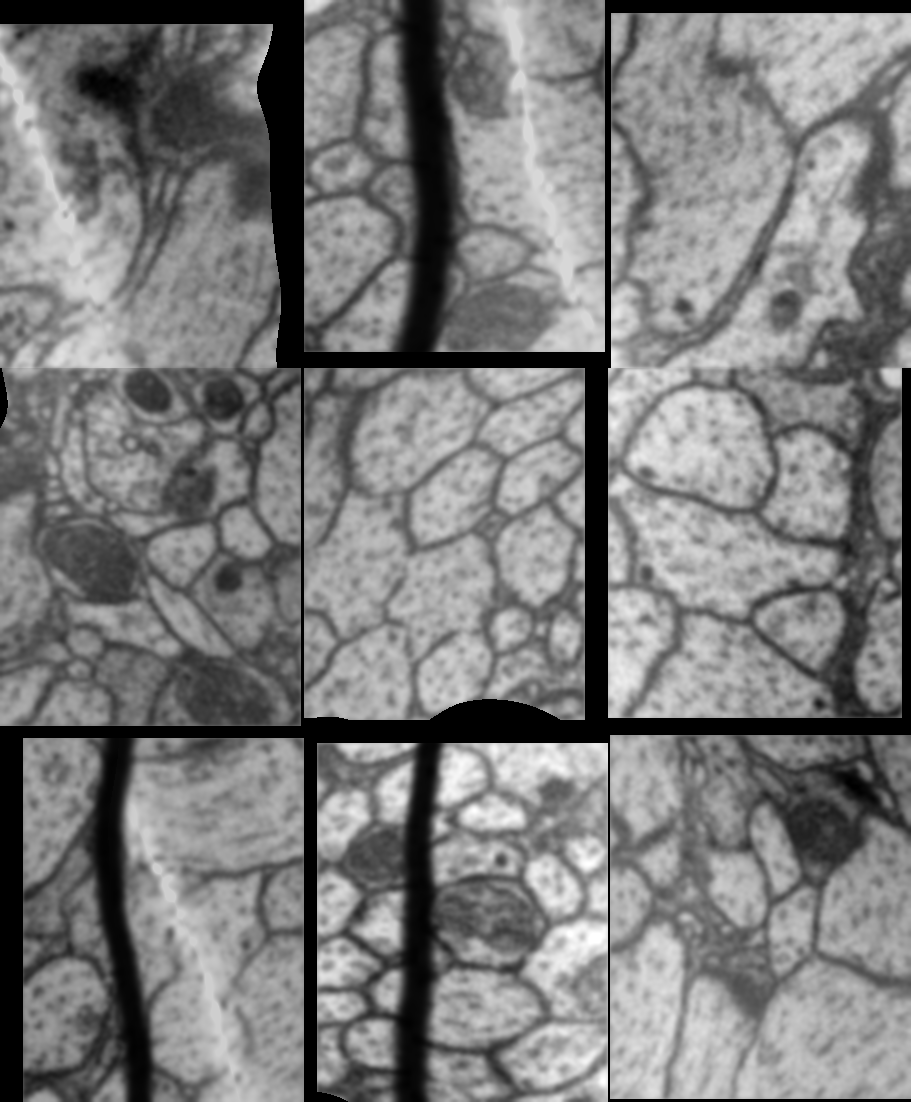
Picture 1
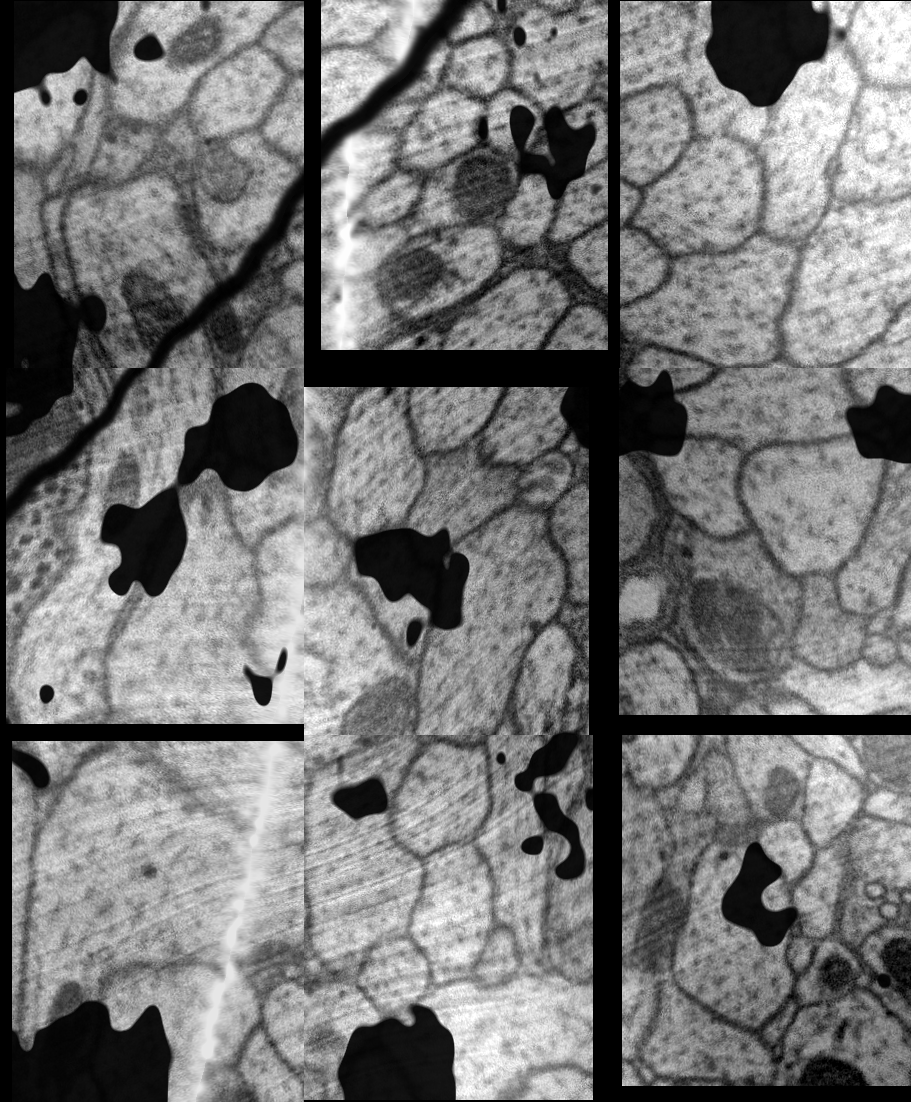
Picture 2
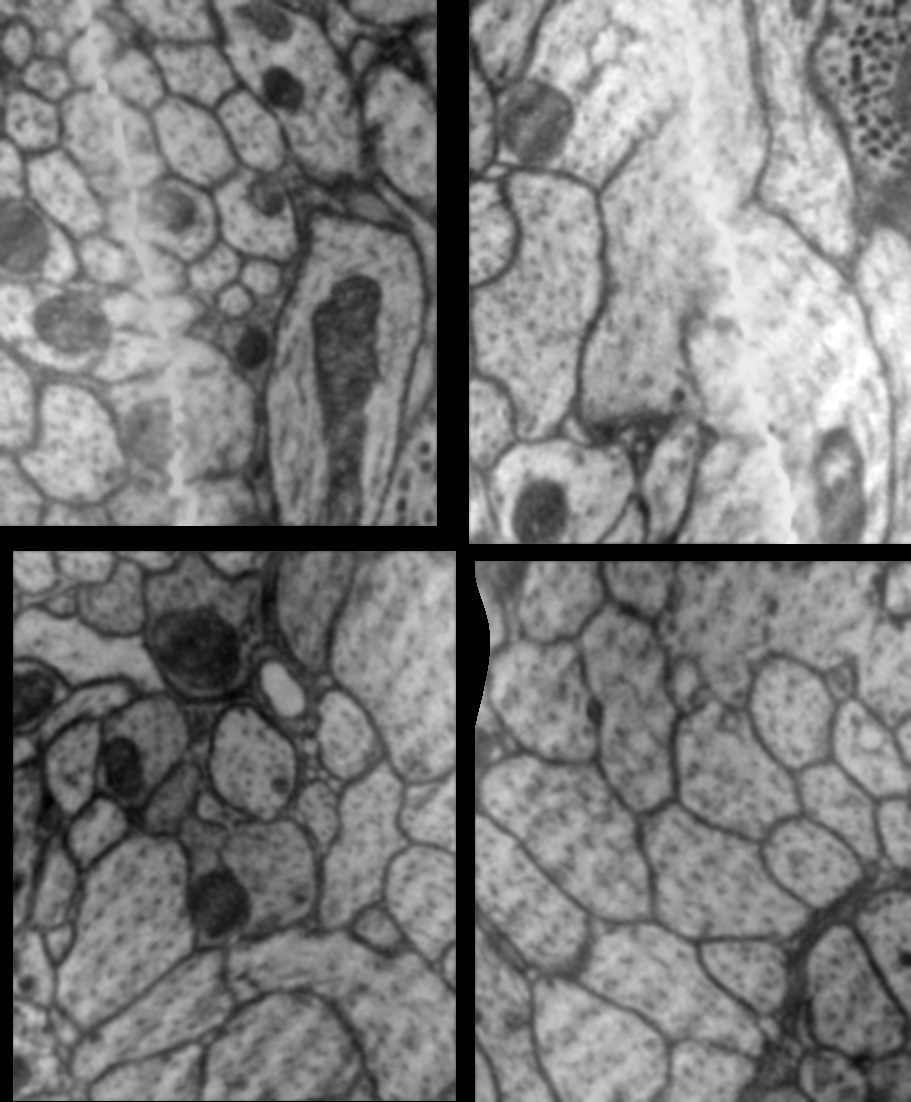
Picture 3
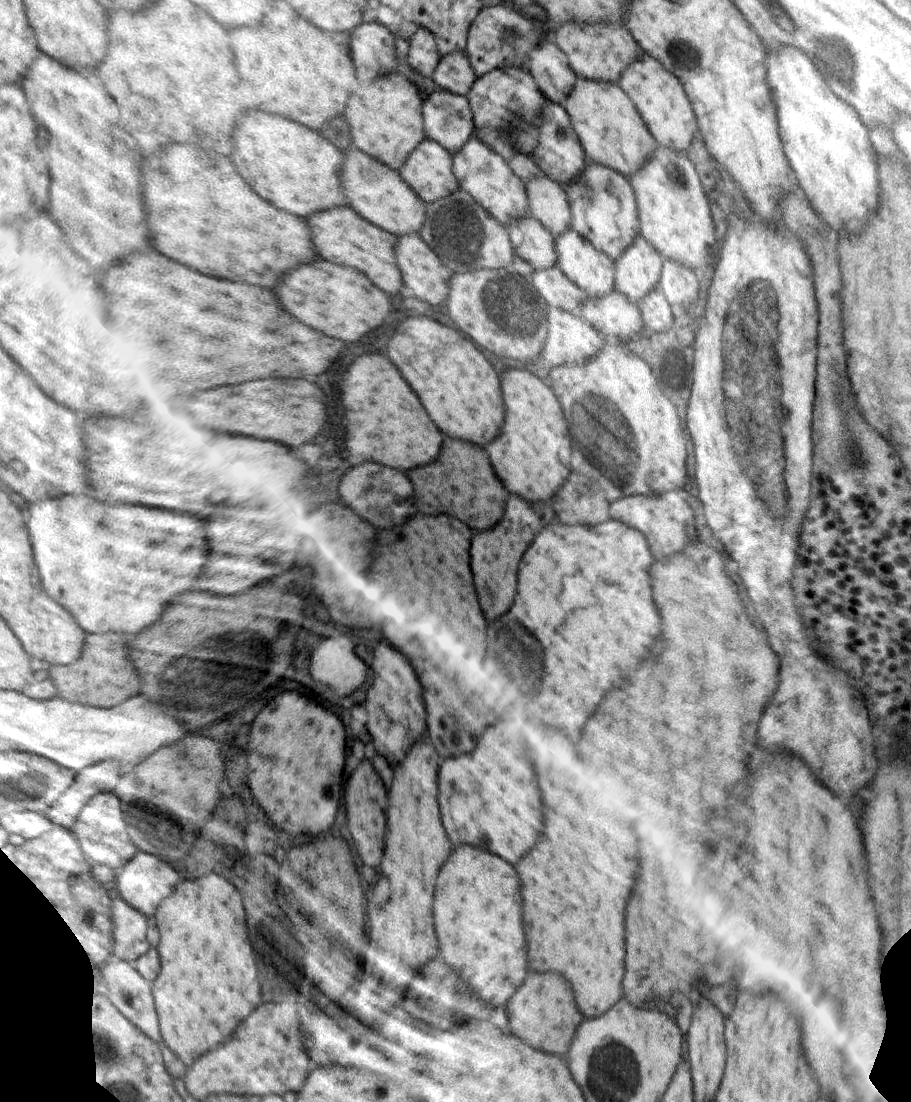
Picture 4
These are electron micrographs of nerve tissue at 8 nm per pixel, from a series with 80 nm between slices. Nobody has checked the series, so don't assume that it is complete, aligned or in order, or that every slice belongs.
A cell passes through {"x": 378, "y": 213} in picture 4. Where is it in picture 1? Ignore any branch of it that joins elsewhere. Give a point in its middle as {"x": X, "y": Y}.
{"x": 532, "y": 476}

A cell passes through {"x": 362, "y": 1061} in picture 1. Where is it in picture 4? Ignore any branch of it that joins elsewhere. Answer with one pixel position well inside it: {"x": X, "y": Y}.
{"x": 496, "y": 39}

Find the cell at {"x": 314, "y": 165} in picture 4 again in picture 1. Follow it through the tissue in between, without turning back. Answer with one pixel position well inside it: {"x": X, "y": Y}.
{"x": 454, "y": 500}

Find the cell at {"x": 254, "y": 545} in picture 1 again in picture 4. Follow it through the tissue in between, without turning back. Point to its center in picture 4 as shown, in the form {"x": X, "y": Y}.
{"x": 147, "y": 881}

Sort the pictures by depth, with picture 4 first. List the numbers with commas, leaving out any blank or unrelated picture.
4, 3, 2, 1

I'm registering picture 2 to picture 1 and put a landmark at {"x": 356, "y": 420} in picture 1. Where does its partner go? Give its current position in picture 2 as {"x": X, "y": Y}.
{"x": 776, "y": 199}

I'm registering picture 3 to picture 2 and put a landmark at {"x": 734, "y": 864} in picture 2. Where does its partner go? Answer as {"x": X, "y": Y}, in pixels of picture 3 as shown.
{"x": 150, "y": 850}

